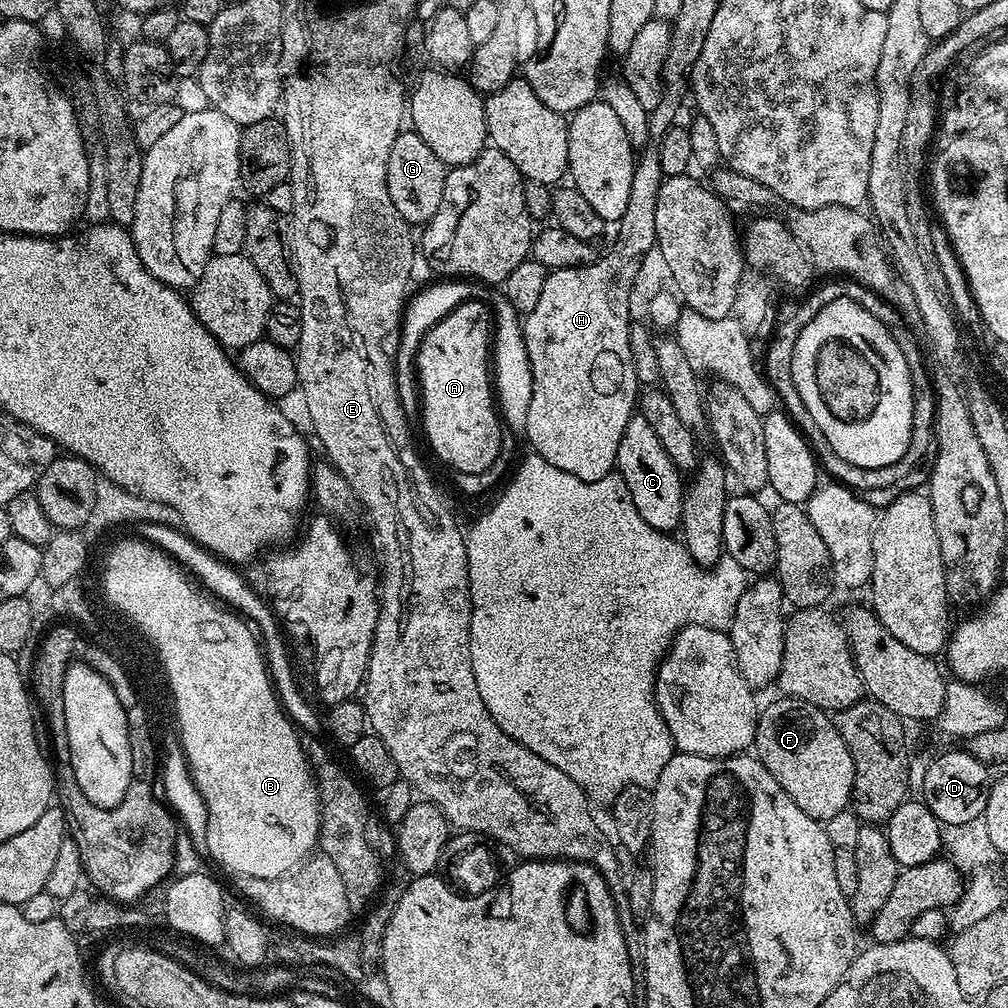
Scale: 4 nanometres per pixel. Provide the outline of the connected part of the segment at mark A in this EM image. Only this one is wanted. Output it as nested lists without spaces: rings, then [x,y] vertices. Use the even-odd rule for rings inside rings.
[[[468,300],[457,303],[452,311],[447,312],[444,317],[436,321],[436,324],[424,336],[420,343],[420,350],[416,354],[414,361],[418,369],[418,392],[424,395],[424,432],[428,435],[428,444],[432,447],[432,452],[444,464],[449,464],[453,473],[465,471],[466,474],[478,474],[486,470],[498,456],[500,444],[500,429],[502,427],[501,417],[498,415],[497,405],[494,403],[494,384],[490,379],[490,308],[480,300]]]

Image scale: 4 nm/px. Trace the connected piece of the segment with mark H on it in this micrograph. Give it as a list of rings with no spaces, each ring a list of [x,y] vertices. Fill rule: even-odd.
[[[659,147],[643,149],[632,166],[630,202],[618,222],[620,233],[612,249],[592,264],[549,271],[538,306],[527,312],[522,320],[533,372],[533,397],[524,432],[535,455],[546,458],[546,462],[558,466],[558,470],[566,470],[566,474],[574,474],[574,478],[597,480],[615,469],[622,430],[626,430],[626,422],[638,404],[638,381],[630,354],[628,299],[643,255],[656,247],[654,206],[658,206],[658,190],[664,178]]]

